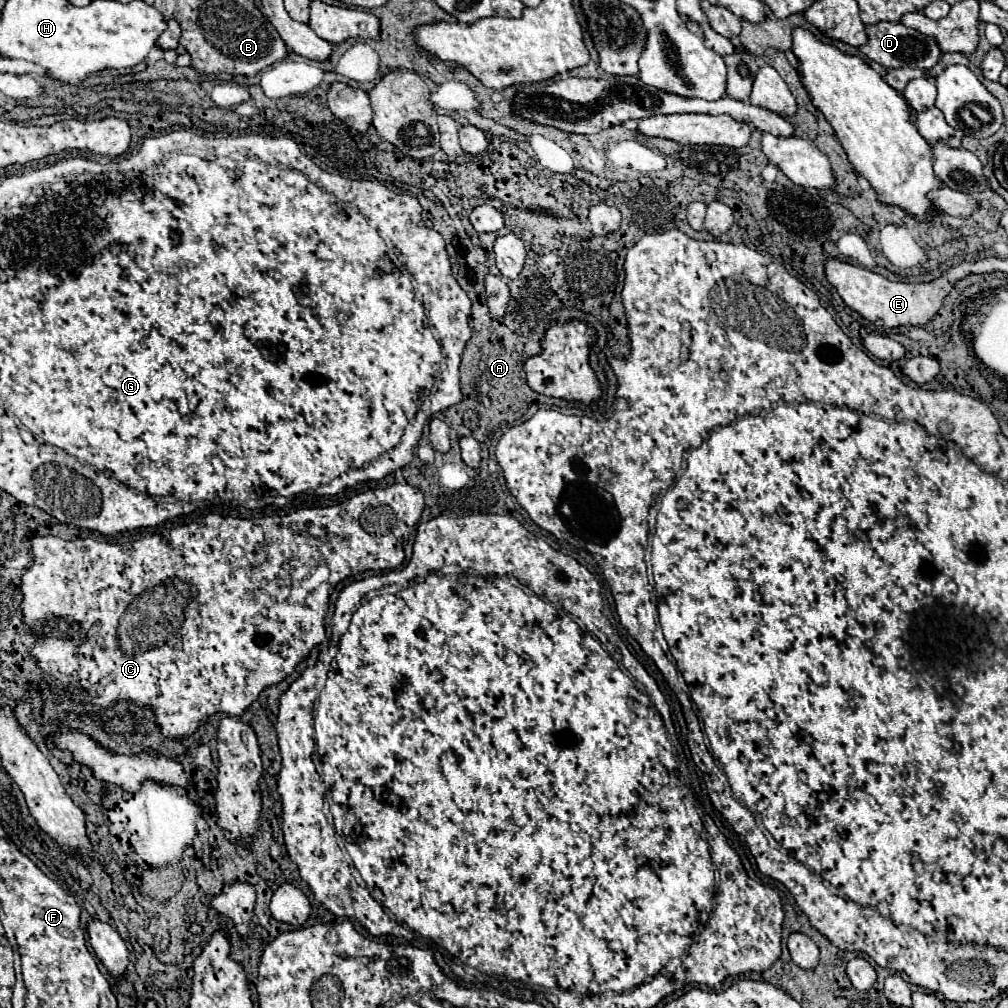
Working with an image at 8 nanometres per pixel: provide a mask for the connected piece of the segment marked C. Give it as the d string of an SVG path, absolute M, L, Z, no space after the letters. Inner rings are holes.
M397 483L387 489L377 489L377 491L365 491L341 505L333 507L311 507L311 509L301 509L285 517L259 517L259 519L239 519L239 517L221 517L217 513L209 513L197 523L183 525L183 527L173 527L161 535L151 535L137 541L128 543L112 543L105 541L95 541L95 539L75 539L75 541L65 541L57 537L35 537L31 541L33 547L33 565L25 571L23 575L23 619L25 623L33 629L39 631L41 623L49 617L59 617L59 619L69 619L77 621L81 627L75 629L75 633L67 633L61 639L43 639L39 641L31 653L37 657L37 665L45 675L51 675L57 685L67 687L67 695L77 701L101 705L101 707L111 707L117 699L131 699L137 705L149 705L155 711L155 719L161 725L161 733L167 737L187 737L195 733L195 729L207 721L209 715L213 713L227 713L227 715L241 715L257 697L259 693L285 679L299 661L303 661L309 651L315 647L328 642L325 631L325 618L329 607L329 593L331 587L335 587L341 579L347 579L351 575L363 573L363 571L385 571L385 569L395 569L401 565L405 553L403 553L403 541L407 533L415 533L415 525L423 513L423 493L417 487L411 487L409 483ZM241 547L243 555L237 557L233 555L233 549ZM303 565L319 567L325 565L329 569L329 579L327 583L321 583L308 597L301 603L289 603L287 597L291 593L291 587L299 585L305 577L309 577L309 569Z

